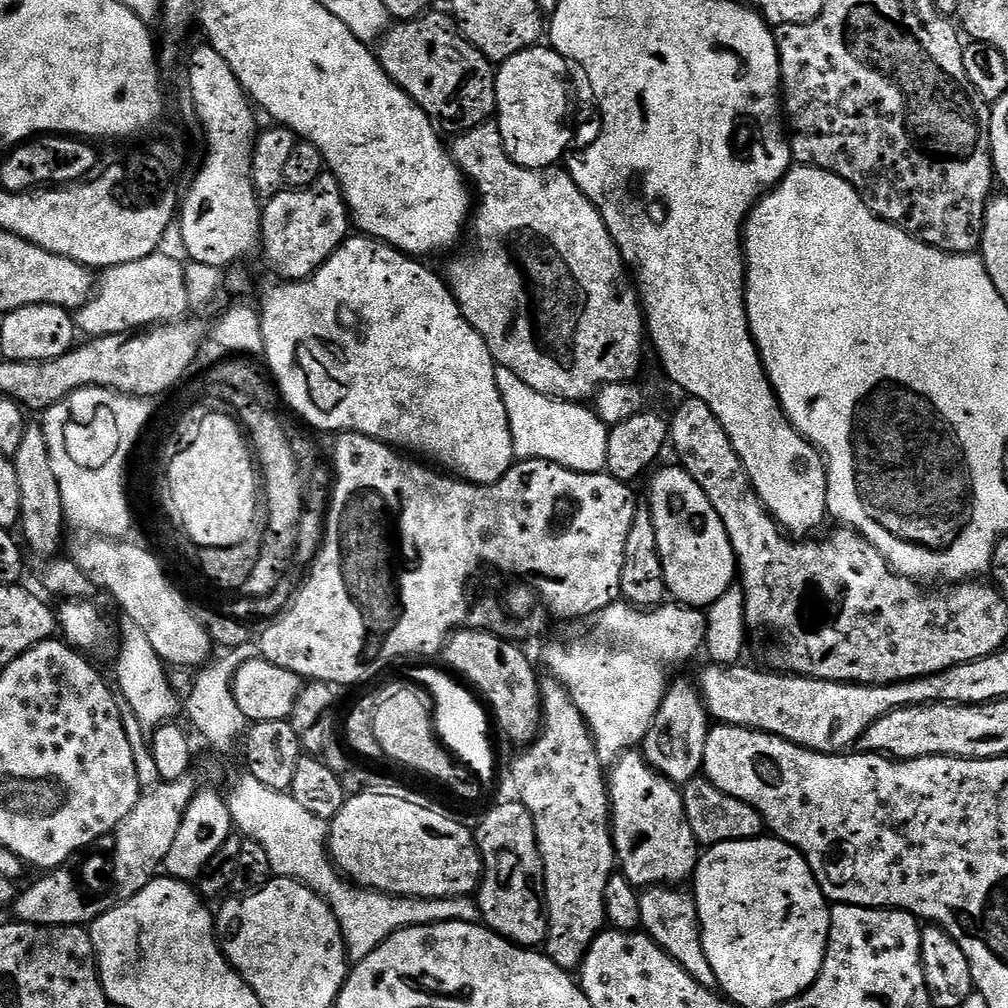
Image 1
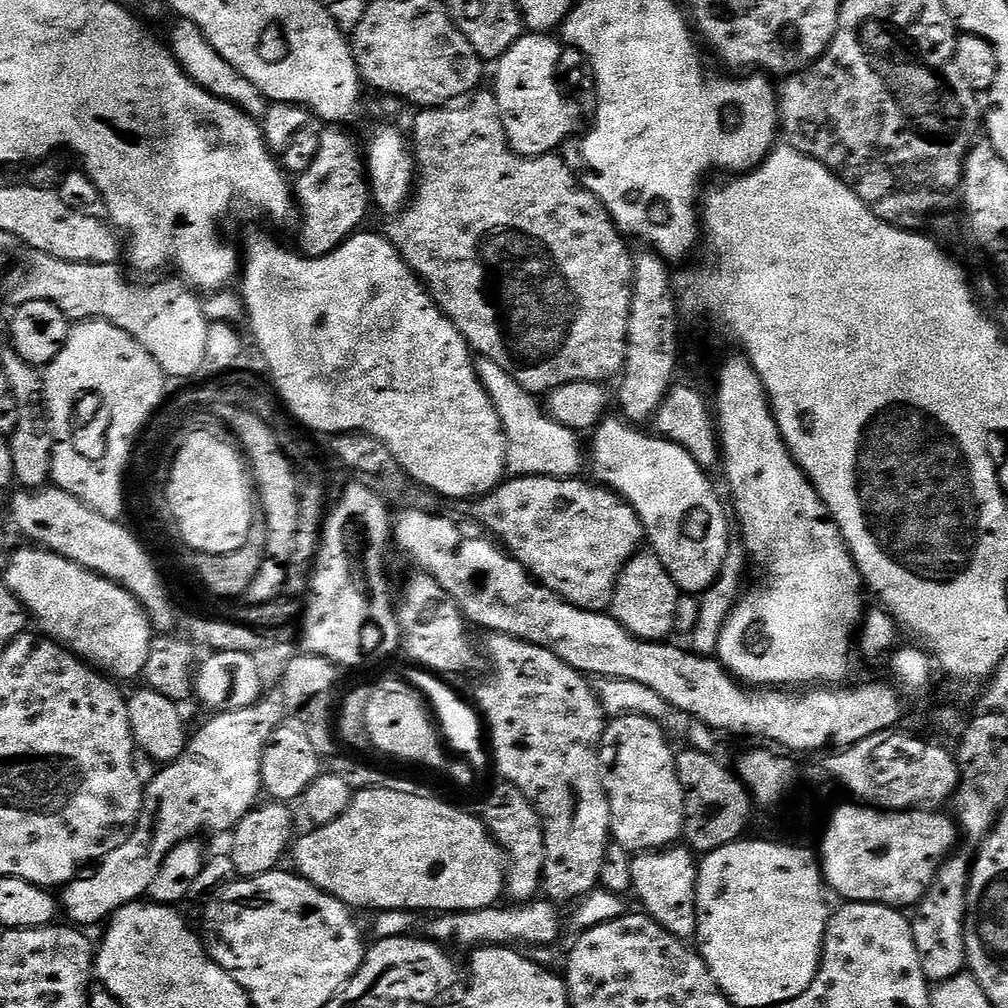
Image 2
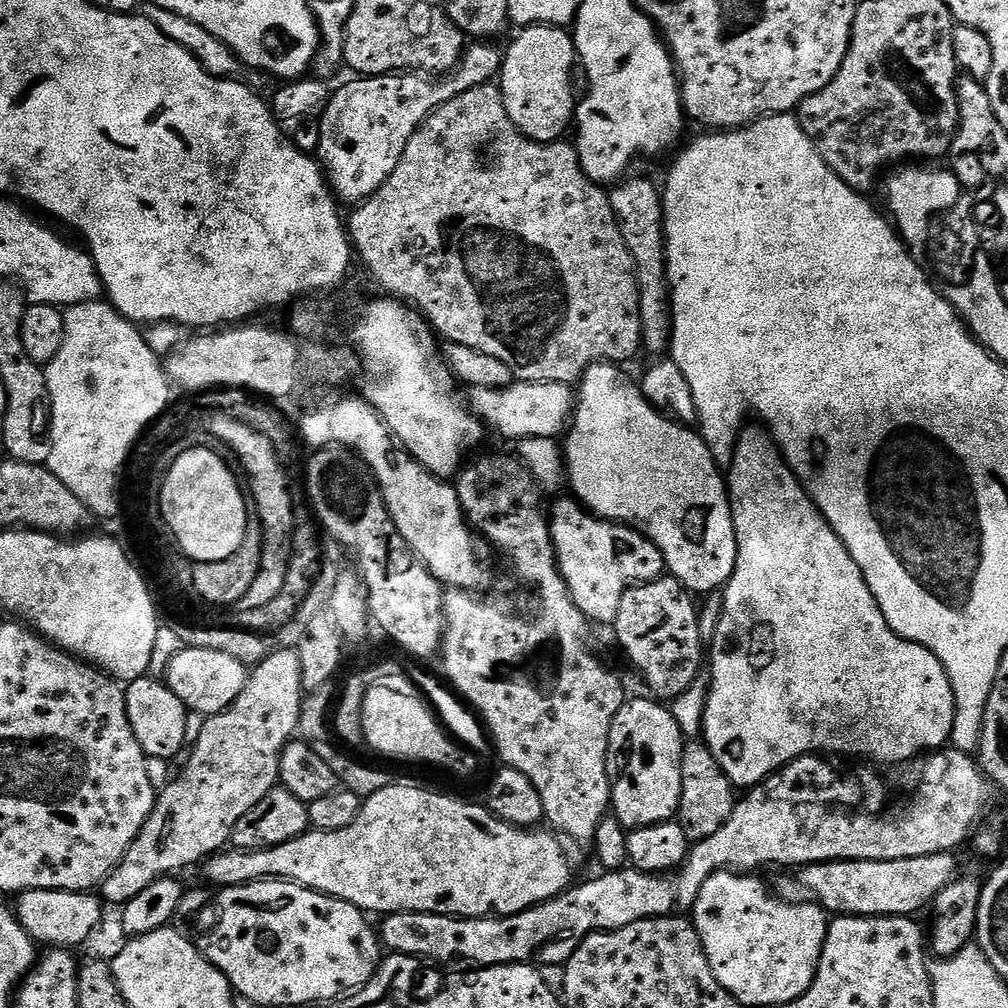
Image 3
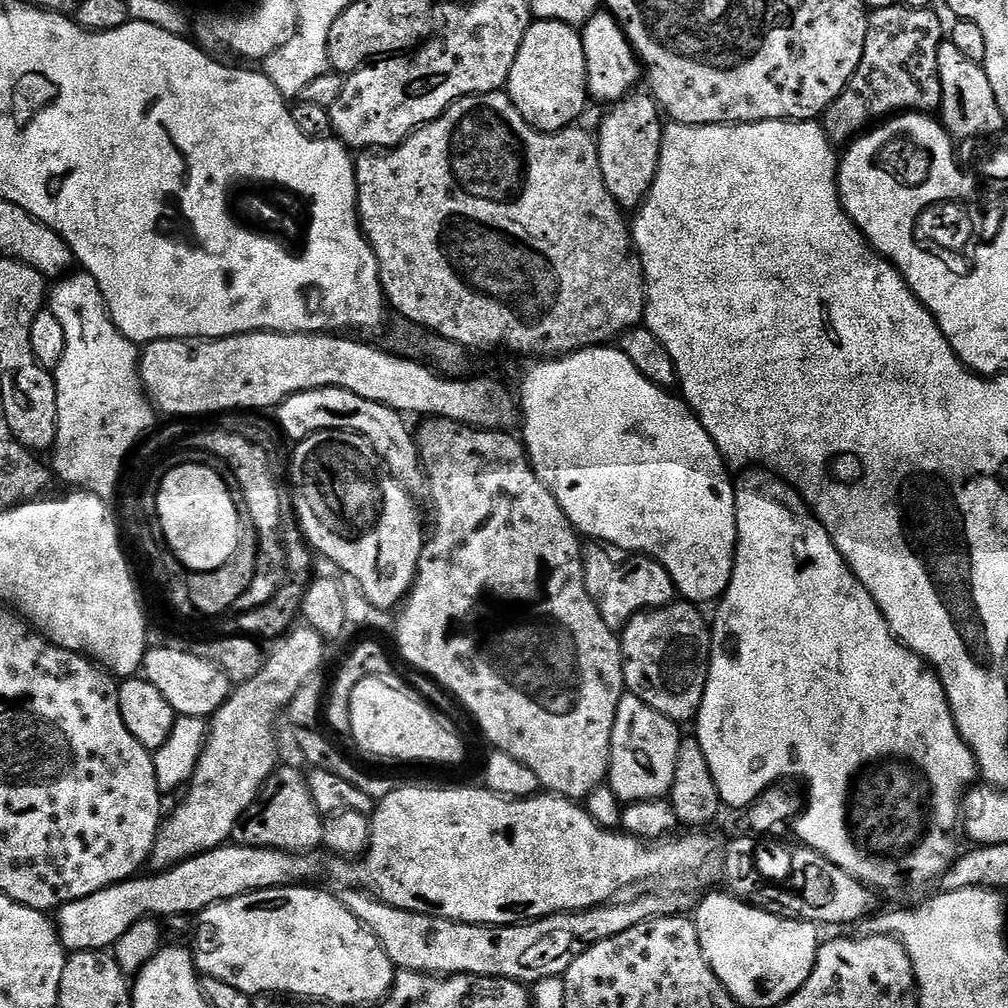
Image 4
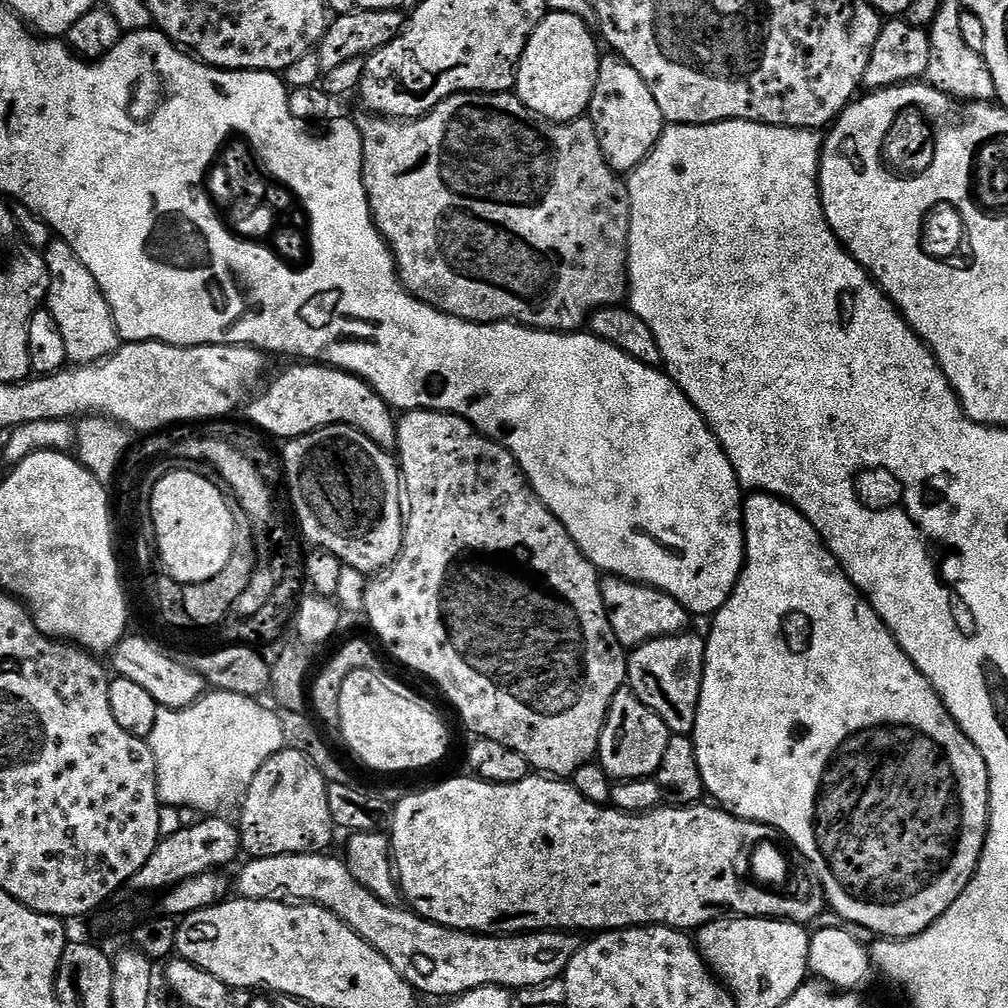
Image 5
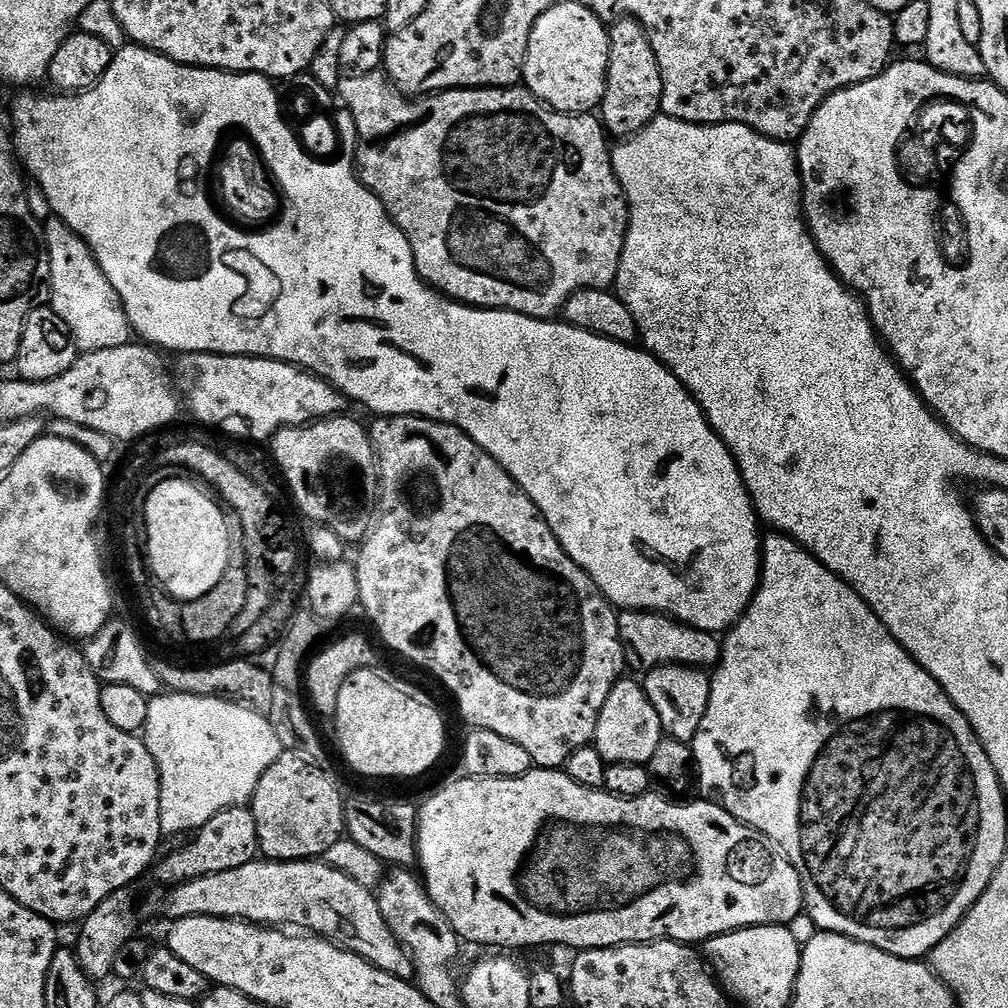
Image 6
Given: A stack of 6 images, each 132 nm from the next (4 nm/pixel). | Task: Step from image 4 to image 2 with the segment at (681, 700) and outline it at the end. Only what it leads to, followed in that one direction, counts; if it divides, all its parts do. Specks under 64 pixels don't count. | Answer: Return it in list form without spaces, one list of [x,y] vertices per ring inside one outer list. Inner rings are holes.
[[[641,550],[626,562],[626,566],[616,579],[616,589],[612,595],[610,615],[632,636],[640,640],[664,642],[671,632],[677,631],[676,615],[680,605],[681,590],[674,578],[662,566],[662,562],[651,550]]]

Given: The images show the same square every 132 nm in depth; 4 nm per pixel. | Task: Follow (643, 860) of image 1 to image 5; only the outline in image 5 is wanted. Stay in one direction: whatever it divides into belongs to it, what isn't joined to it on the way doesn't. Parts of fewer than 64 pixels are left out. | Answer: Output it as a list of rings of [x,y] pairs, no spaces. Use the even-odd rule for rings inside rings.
[[[625,686],[618,694],[614,694],[614,702],[608,711],[608,717],[604,723],[604,729],[600,735],[600,750],[598,763],[611,776],[613,781],[623,782],[626,780],[647,780],[655,777],[656,771],[662,766],[662,757],[666,754],[666,746],[669,738],[668,727],[632,693],[632,689]]]

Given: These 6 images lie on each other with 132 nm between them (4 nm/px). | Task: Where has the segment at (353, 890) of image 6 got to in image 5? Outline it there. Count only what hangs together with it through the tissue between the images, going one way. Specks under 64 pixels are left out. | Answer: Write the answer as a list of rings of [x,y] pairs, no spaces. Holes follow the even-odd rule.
[[[298,854],[297,856],[261,856],[249,859],[249,864],[240,872],[240,877],[234,880],[236,888],[245,900],[278,900],[281,897],[292,902],[306,904],[318,904],[320,907],[330,910],[342,923],[350,925],[356,933],[398,974],[402,974],[404,981],[417,993],[428,996],[444,996],[443,998],[455,998],[464,992],[486,986],[498,986],[509,990],[538,987],[557,978],[563,977],[570,958],[580,949],[582,940],[579,935],[568,930],[549,930],[547,932],[525,932],[523,934],[477,934],[475,932],[457,932],[454,928],[443,928],[441,924],[435,924],[433,920],[425,920],[423,916],[417,916],[415,912],[404,906],[396,904],[384,904],[354,874],[350,874],[348,865],[343,859],[332,857],[332,854]]]

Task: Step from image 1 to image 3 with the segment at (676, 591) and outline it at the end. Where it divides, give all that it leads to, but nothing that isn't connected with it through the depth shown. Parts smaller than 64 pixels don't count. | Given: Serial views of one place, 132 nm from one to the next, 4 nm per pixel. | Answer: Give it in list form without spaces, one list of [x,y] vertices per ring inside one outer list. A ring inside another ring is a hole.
[[[595,364],[584,372],[583,380],[578,384],[578,395],[574,400],[574,419],[566,432],[566,476],[572,480],[572,488],[575,499],[579,500],[589,512],[606,520],[615,520],[619,523],[629,525],[638,532],[644,533],[648,539],[662,550],[664,563],[667,571],[675,576],[689,592],[693,594],[712,594],[723,589],[728,579],[732,576],[732,571],[736,565],[736,535],[734,534],[734,522],[732,521],[732,505],[728,502],[728,490],[725,477],[716,469],[717,457],[710,454],[708,447],[704,445],[699,431],[690,429],[683,423],[669,418],[663,411],[656,409],[647,398],[640,393],[639,387],[635,383],[628,381],[628,376],[624,373],[623,367],[614,364]]]

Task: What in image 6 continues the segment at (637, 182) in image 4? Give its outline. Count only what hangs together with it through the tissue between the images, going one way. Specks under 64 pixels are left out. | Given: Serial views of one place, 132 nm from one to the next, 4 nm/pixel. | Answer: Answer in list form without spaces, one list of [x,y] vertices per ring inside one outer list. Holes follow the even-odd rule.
[[[622,16],[611,21],[608,28],[608,41],[610,42],[610,58],[608,59],[608,73],[606,74],[606,90],[600,99],[598,115],[605,132],[612,138],[627,138],[641,132],[649,122],[661,115],[662,102],[662,74],[658,70],[658,58],[654,58],[654,50],[650,46],[644,27],[633,16]]]

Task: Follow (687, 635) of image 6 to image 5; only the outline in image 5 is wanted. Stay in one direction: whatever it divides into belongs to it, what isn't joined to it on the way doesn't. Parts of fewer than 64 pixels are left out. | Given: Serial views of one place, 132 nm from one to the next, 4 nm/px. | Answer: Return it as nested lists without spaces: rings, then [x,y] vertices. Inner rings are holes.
[[[609,575],[601,583],[600,589],[610,618],[610,626],[614,626],[614,634],[625,650],[642,646],[647,640],[676,636],[679,632],[689,631],[690,613],[684,609],[682,602],[662,590],[613,575]]]

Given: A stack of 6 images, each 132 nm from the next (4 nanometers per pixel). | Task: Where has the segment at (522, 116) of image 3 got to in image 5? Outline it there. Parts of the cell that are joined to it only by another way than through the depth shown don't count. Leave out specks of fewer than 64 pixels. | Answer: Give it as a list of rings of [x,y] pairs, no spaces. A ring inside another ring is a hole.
[[[549,11],[533,30],[516,67],[514,95],[534,114],[556,124],[568,124],[587,113],[594,86],[598,82],[602,55],[601,45],[594,32],[592,37],[592,32],[593,29],[582,18],[554,11]]]

